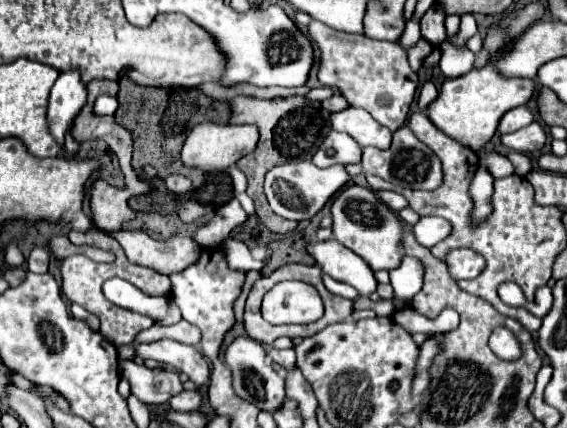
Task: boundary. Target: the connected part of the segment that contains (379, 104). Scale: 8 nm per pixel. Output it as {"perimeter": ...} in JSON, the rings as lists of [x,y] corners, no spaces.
{"perimeter":[[[311,21],[307,29],[309,39],[319,49],[319,83],[337,89],[345,99],[349,99],[351,107],[369,111],[375,121],[385,125],[389,131],[397,131],[409,115],[419,85],[419,77],[407,61],[407,51],[399,43],[373,41],[365,35],[335,31],[321,21]]]}

